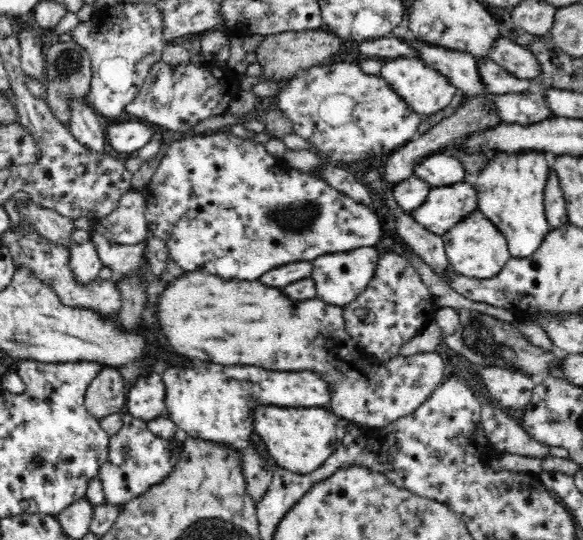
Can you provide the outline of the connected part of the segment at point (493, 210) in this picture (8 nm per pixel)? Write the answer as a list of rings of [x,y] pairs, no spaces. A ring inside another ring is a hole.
[[[522,150],[518,154],[498,152],[478,170],[478,211],[486,216],[506,238],[511,257],[526,258],[537,252],[544,237],[549,233],[544,216],[544,188],[550,176],[546,156],[536,150]]]

